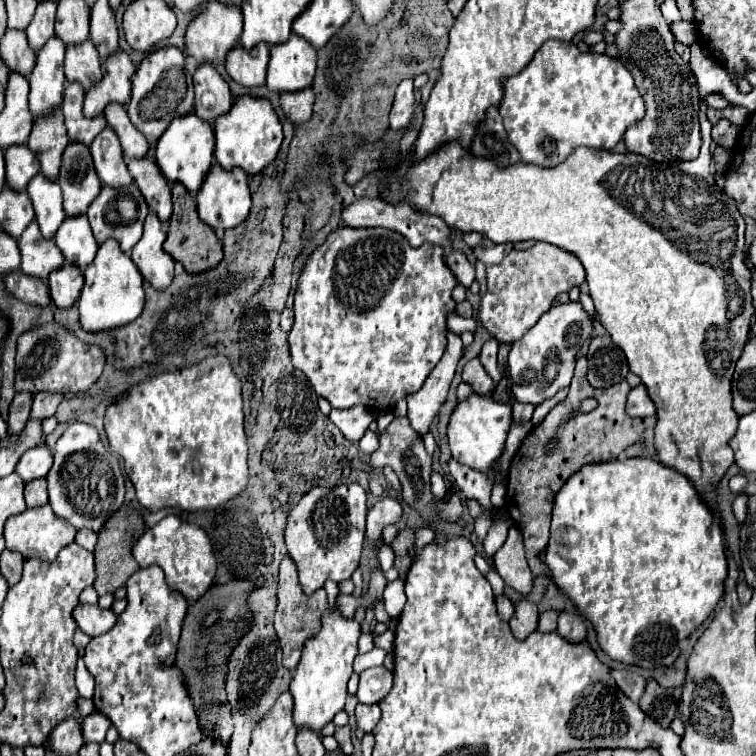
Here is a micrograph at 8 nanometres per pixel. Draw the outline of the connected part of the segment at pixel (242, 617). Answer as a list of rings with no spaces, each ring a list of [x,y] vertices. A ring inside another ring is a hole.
[[[238,581],[236,585],[226,583],[226,585],[214,585],[202,599],[200,605],[196,605],[192,611],[188,611],[182,627],[182,637],[180,637],[180,649],[178,649],[178,659],[176,667],[184,669],[192,699],[196,701],[196,713],[198,721],[202,723],[204,731],[208,735],[218,737],[220,741],[230,741],[230,735],[234,731],[232,723],[232,709],[228,707],[226,701],[226,665],[228,659],[236,647],[236,639],[244,637],[248,627],[252,625],[252,613],[248,611],[248,595],[254,591],[256,583],[254,581]],[[220,607],[220,621],[216,621],[208,631],[202,631],[200,621],[202,617],[210,611]]]

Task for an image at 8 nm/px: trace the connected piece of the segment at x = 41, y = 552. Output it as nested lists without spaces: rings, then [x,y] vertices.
[[[48,503],[40,505],[40,507],[26,509],[24,513],[12,515],[6,521],[6,527],[4,527],[4,539],[6,539],[8,549],[18,551],[24,557],[36,557],[36,559],[42,559],[42,561],[54,561],[58,557],[60,549],[64,549],[66,545],[70,545],[74,541],[76,533],[78,531],[74,529],[74,525],[56,517]]]

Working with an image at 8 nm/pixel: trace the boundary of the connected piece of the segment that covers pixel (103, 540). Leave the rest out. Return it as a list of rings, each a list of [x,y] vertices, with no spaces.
[[[122,505],[122,507],[104,523],[104,529],[100,529],[100,533],[98,533],[98,543],[96,543],[96,551],[94,551],[94,555],[96,555],[94,589],[98,591],[98,595],[114,593],[122,585],[126,585],[128,577],[132,573],[136,573],[136,569],[138,569],[136,559],[132,557],[132,545],[134,545],[134,539],[138,539],[146,529],[144,519],[136,509],[130,509],[128,505]]]

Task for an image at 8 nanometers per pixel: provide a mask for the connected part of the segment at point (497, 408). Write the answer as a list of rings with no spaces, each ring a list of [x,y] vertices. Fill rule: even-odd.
[[[472,393],[468,399],[458,401],[452,409],[450,421],[448,421],[448,441],[450,441],[450,451],[452,457],[464,465],[470,465],[474,469],[480,469],[488,473],[496,483],[502,481],[502,475],[490,473],[490,465],[500,457],[508,431],[510,431],[510,421],[512,421],[512,407],[496,403],[488,395],[478,395]]]

